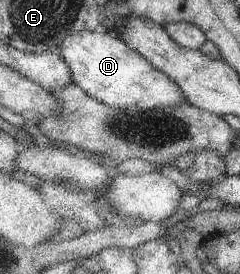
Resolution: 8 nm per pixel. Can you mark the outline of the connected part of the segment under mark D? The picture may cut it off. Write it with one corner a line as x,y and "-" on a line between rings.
79,31
69,35
58,49
71,70
71,80
89,97
124,112
148,116
153,110
185,102
184,94
162,71
155,69
142,55
133,51
115,34

